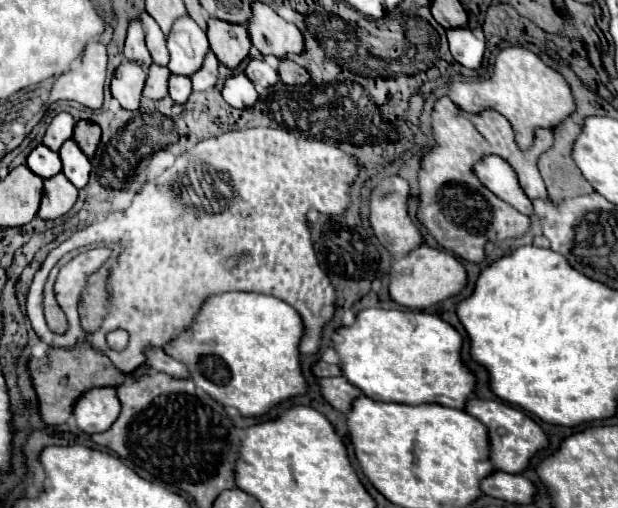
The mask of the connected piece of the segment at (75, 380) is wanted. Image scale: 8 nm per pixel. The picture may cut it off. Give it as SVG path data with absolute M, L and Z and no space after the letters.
M79 341L79 345L71 349L51 347L43 359L29 357L29 377L35 395L39 399L39 417L47 425L59 425L71 421L71 405L83 391L93 387L103 387L103 385L117 387L125 381L125 375L117 371L111 365L111 361L87 341Z

